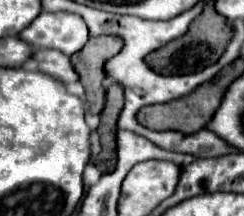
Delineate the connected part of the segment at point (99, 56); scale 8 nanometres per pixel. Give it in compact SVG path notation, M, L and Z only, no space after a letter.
M98 36L90 38L88 44L70 58L86 90L86 104L92 114L100 114L104 108L104 62L116 56L120 50L122 40L118 36Z

